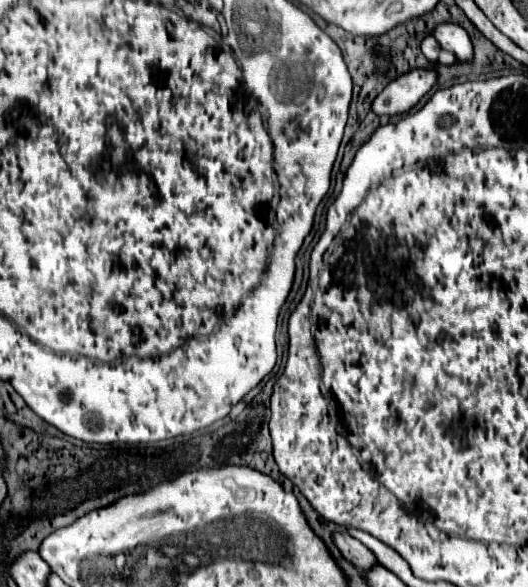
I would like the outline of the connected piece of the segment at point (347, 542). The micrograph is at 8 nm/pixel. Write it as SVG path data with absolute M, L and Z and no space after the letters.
M335 533L333 539L335 539L335 545L339 547L339 551L343 553L343 557L349 559L355 567L367 571L367 569L379 565L375 555L361 541L353 539L349 533Z

